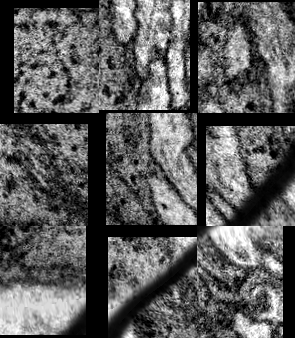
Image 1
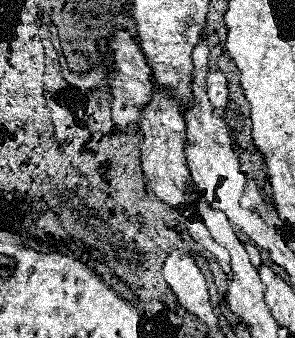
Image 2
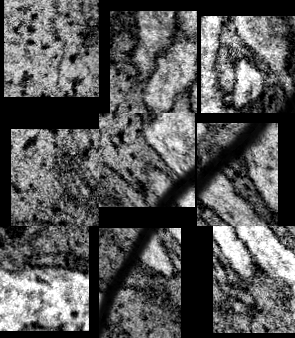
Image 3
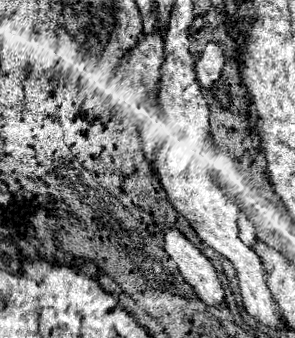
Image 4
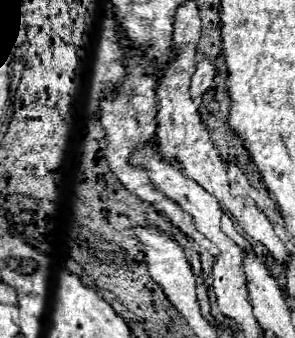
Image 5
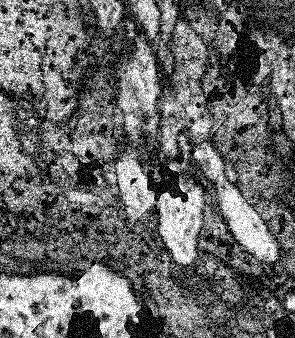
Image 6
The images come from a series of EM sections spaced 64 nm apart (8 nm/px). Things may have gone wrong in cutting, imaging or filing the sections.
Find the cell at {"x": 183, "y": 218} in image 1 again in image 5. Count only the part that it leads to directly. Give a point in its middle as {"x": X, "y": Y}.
{"x": 171, "y": 268}

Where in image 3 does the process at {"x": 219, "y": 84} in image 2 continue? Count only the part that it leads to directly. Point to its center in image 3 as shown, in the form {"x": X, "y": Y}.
{"x": 250, "y": 79}

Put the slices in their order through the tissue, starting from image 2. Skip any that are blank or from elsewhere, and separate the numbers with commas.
2, 5, 4, 3, 1, 6

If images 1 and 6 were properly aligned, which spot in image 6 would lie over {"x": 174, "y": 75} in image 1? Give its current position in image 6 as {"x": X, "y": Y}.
{"x": 165, "y": 73}

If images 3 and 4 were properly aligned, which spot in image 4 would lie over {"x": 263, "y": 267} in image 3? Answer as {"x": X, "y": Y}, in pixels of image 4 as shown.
{"x": 282, "y": 301}

